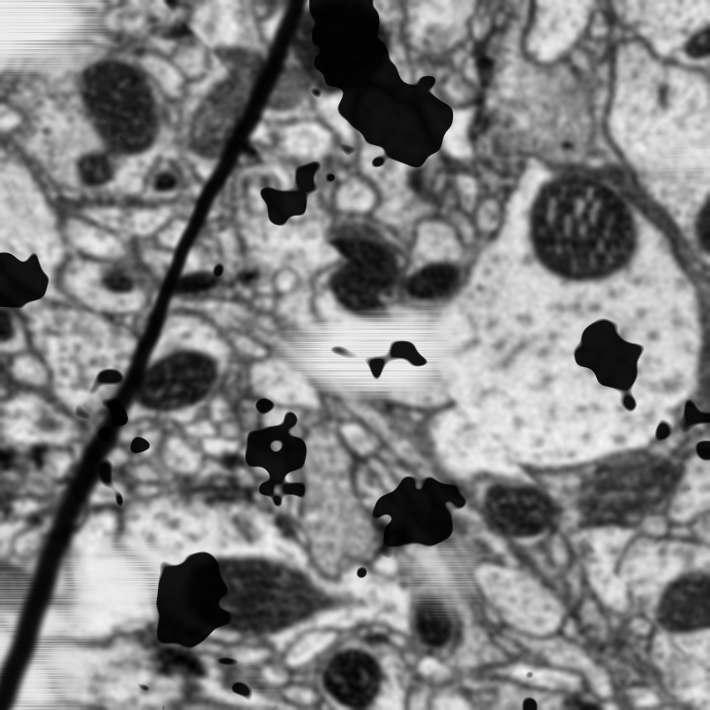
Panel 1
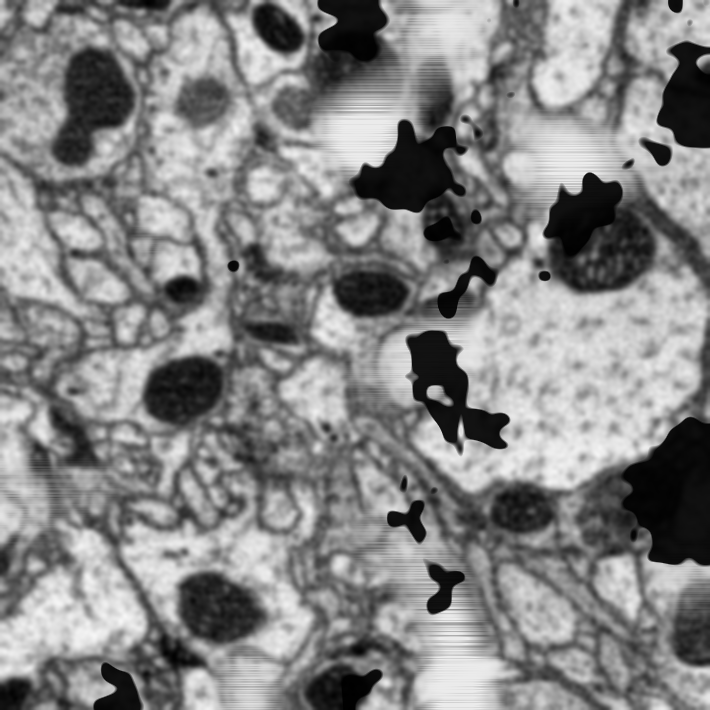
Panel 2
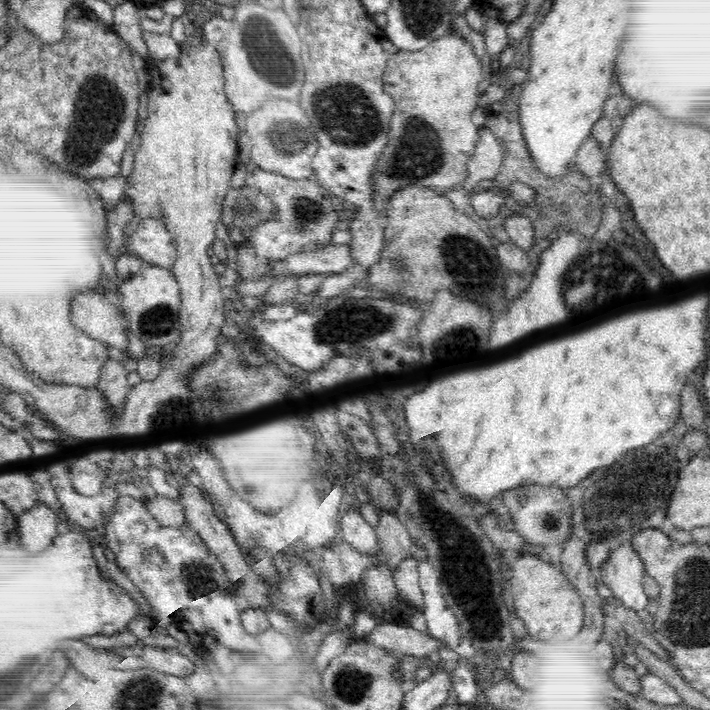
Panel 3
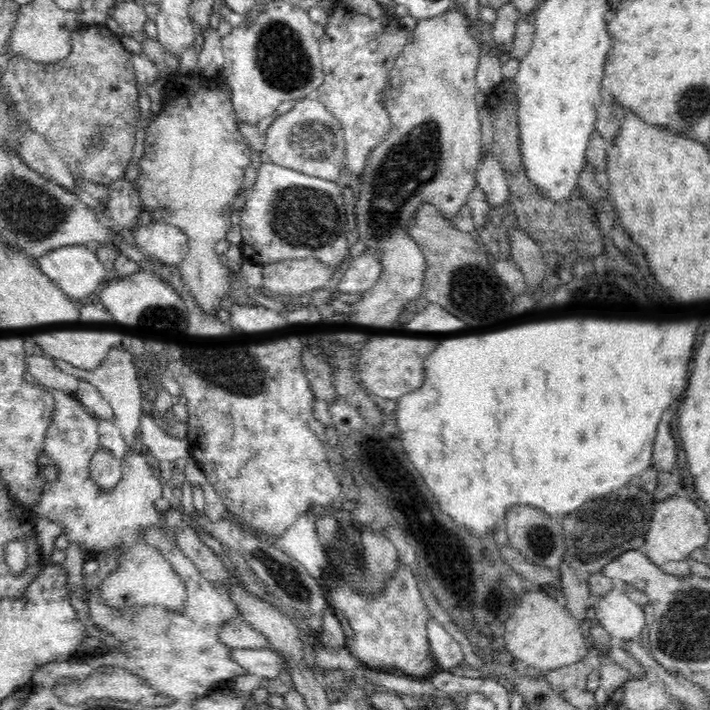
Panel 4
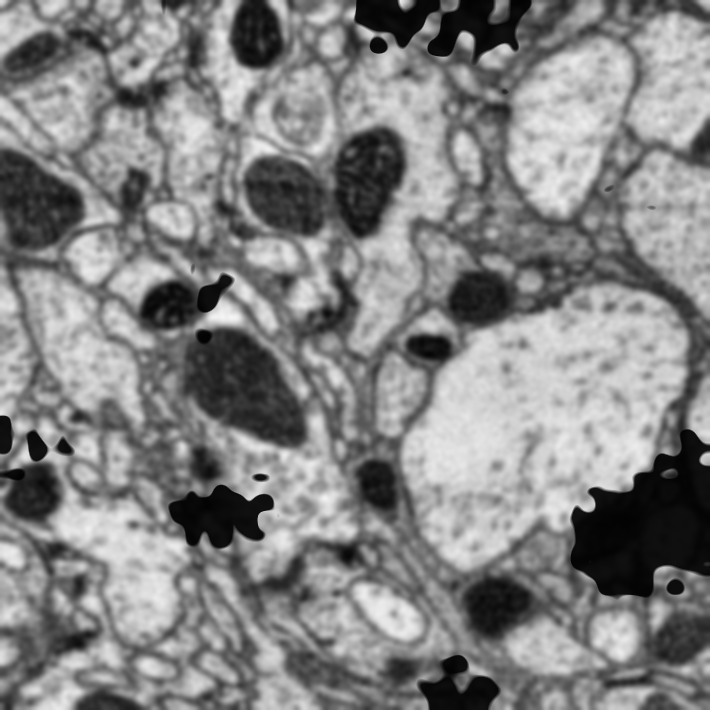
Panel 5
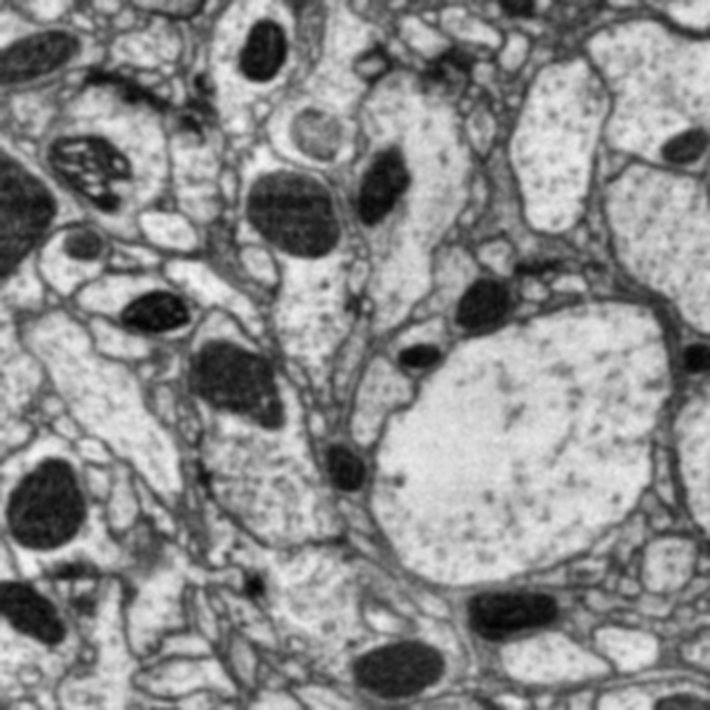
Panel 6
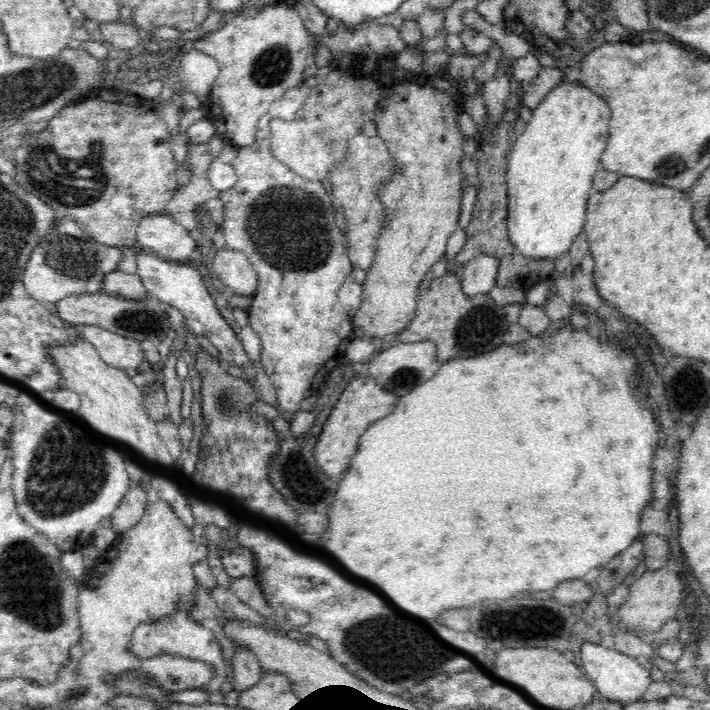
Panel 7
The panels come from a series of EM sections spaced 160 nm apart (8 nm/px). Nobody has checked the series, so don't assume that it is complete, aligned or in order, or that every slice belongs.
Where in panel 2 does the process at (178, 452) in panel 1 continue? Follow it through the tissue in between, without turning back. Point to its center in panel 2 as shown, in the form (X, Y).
(207, 516)

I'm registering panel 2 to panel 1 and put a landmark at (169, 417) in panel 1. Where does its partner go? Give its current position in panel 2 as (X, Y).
(183, 424)

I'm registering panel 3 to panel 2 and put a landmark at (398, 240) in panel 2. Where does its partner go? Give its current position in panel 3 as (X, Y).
(403, 255)

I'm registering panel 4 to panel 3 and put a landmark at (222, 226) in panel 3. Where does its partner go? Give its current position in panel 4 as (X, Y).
(238, 223)

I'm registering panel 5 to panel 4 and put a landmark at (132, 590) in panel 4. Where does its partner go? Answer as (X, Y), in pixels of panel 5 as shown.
(131, 587)

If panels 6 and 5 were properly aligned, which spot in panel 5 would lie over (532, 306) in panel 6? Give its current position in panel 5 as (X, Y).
(536, 313)

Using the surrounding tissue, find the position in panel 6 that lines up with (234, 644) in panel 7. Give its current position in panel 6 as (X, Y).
(238, 675)

